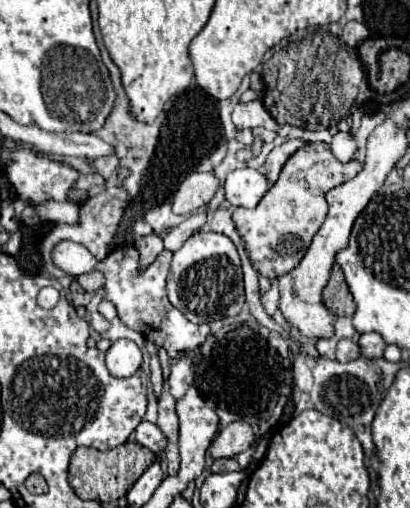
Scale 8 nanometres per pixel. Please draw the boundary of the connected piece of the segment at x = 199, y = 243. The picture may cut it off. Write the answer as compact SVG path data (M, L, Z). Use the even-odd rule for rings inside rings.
M216 232L192 234L172 256L166 290L170 304L194 324L236 316L244 304L244 284L240 256L232 240Z

